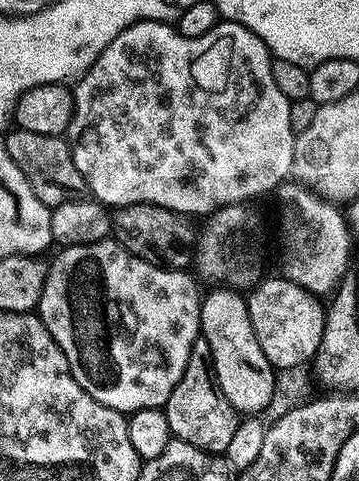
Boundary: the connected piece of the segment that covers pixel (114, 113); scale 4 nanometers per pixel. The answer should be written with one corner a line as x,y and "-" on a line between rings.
145,19
142,23
131,25
99,53
99,57
87,69
80,79
76,80
73,92
73,119
69,122
67,142
73,150
75,169
83,173
88,194
98,203
104,203
110,209
126,207
132,203
150,203
175,211
179,215
208,217
220,207
230,207
233,203
253,201
256,195
276,192
282,183
290,178
293,169
293,140
291,129
291,100
283,97
282,91
275,85
275,77
271,77
271,65
274,58
267,45
251,29
238,23
218,22
203,37
183,37
176,26
165,21

